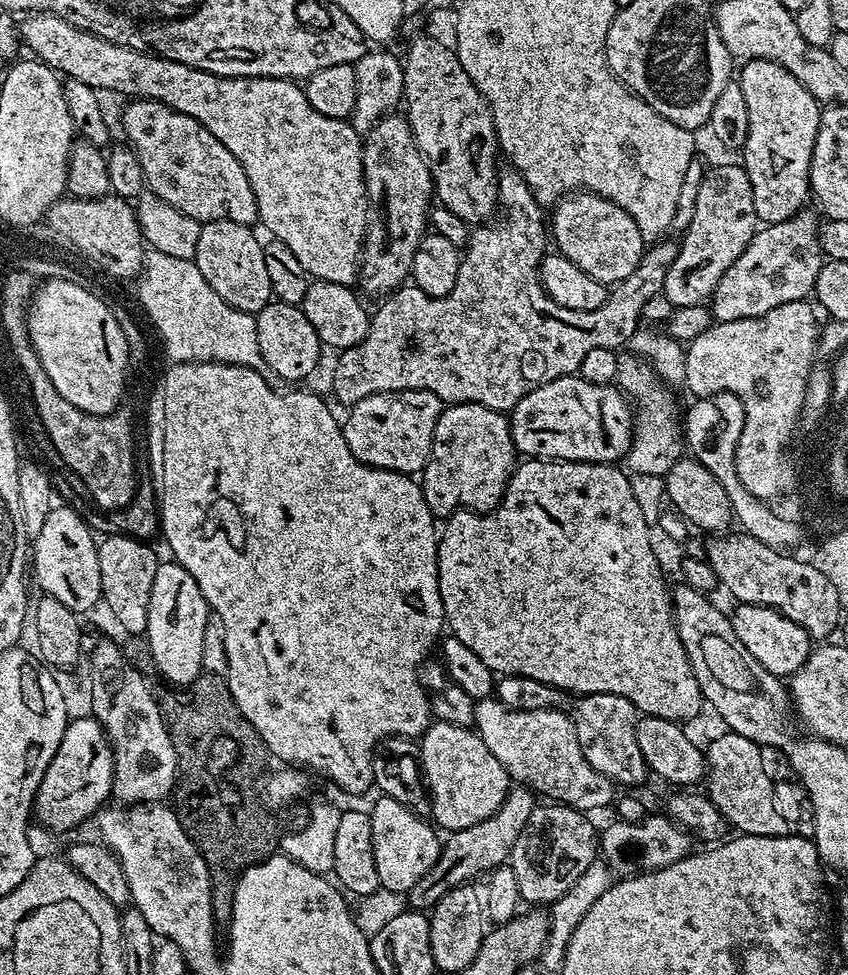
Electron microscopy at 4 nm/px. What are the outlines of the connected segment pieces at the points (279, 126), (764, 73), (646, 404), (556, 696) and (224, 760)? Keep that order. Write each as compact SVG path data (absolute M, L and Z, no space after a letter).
M33 12L25 15L23 20L24 25L22 22L18 28L19 39L22 41L23 47L25 49L28 47L32 51L29 53L35 59L53 68L61 77L86 82L86 86L97 89L101 93L117 92L118 95L124 96L123 98L157 100L182 114L186 114L190 118L194 118L202 126L206 126L206 130L210 130L210 134L214 134L214 138L218 138L222 142L222 146L226 146L226 150L230 150L230 154L234 154L234 158L238 158L242 170L246 170L250 190L254 190L254 198L258 202L259 223L261 225L265 224L272 231L271 235L275 239L282 241L286 246L290 246L290 251L298 257L298 262L302 262L302 270L306 270L309 277L325 280L326 282L338 282L349 286L357 283L360 258L364 250L364 233L370 227L370 219L368 220L370 201L368 191L364 185L364 146L362 136L361 133L352 128L348 120L326 118L326 114L318 114L318 110L314 110L314 106L310 106L303 87L291 80L279 80L273 76L215 76L206 70L198 70L194 66L186 66L182 62L174 62L170 58L162 58L151 52L139 52L138 50L130 50L126 46L118 46L114 42L106 42L106 38L98 38L86 30L78 30L78 26L70 26L70 22L66 22L66 18L58 18L53 12Z
M750 60L738 72L738 83L742 86L742 94L746 97L746 106L750 110L750 130L742 149L742 167L750 178L750 186L754 194L754 210L757 221L761 225L786 222L805 207L804 199L810 196L808 175L810 174L810 158L814 150L814 138L818 138L821 105L808 93L806 86L790 74L781 64L769 60Z
M629 352L619 355L614 382L636 407L632 444L624 459L627 469L634 474L636 472L662 478L684 454L680 416L679 413L676 414L676 404L671 394L673 391L663 383L649 363L642 361L639 355Z
M500 676L494 689L495 699L501 700L507 708L514 710L538 710L556 708L567 712L574 730L580 739L582 754L598 774L606 774L617 785L640 784L648 779L648 764L642 758L638 746L636 708L618 694L569 694L560 688L538 682L525 676Z
M208 670L194 682L168 691L172 692L159 693L158 699L160 712L172 735L176 755L174 811L212 874L212 916L217 925L224 926L232 918L232 897L236 894L236 881L240 873L277 855L282 844L280 828L276 825L275 818L267 812L269 809L258 795L257 788L264 759L269 759L270 753L258 730L254 730L246 714L238 710L238 702L234 702L234 694L230 694L230 686L223 675L215 676Z

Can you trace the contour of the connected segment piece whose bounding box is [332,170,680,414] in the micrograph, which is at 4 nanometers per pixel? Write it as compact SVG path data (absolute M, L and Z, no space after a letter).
M515 170L501 171L498 176L498 204L504 208L505 220L500 220L497 224L493 222L485 222L471 229L468 237L468 243L463 249L460 257L460 269L458 270L458 282L454 282L454 290L450 290L450 294L445 296L427 296L424 291L415 286L401 286L395 292L383 297L379 301L380 304L371 313L368 321L368 333L366 338L362 338L362 342L358 342L354 346L343 349L339 353L340 356L336 360L336 369L332 372L332 392L336 395L336 400L343 406L351 406L362 402L362 398L370 398L374 394L382 394L383 392L405 392L408 388L417 388L418 390L426 390L432 392L445 405L450 404L481 404L490 410L498 410L505 414L511 413L512 408L526 394L530 394L530 390L538 390L538 386L542 386L546 382L554 382L554 378L562 378L579 373L582 366L582 358L586 358L586 354L590 350L598 350L599 348L614 348L617 350L623 349L627 345L628 339L636 332L636 329L641 327L644 320L644 307L646 302L650 302L650 298L661 295L666 282L666 274L670 274L670 266L674 266L674 258L678 258L679 243L672 238L665 238L659 242L652 242L647 245L642 254L642 258L638 262L638 266L634 266L634 271L627 278L622 278L622 282L611 285L606 302L602 302L602 306L598 306L598 310L566 310L566 306L558 306L558 302L554 302L554 298L550 298L544 293L544 287L540 285L540 264L546 255L544 249L544 236L546 240L546 224L540 221L540 212L542 206L534 198L534 194L530 194L530 186L526 186L526 182L522 178L522 174Z

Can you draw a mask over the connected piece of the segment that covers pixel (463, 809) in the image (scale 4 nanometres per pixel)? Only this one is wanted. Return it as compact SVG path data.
M432 722L419 737L418 743L420 766L430 793L430 804L432 800L431 819L441 829L448 828L449 833L454 833L466 826L474 826L474 822L490 818L490 814L502 806L510 787L508 775L502 762L490 754L486 742L482 742L475 730Z

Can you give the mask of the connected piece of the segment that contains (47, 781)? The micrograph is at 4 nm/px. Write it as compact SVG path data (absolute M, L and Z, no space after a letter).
M85 714L69 719L66 730L62 734L62 742L58 742L58 750L54 750L54 758L50 758L50 766L46 766L46 774L36 791L34 801L35 819L40 819L48 828L56 832L68 832L76 828L84 819L95 817L106 801L112 796L112 775L114 762L112 761L112 743L104 733L104 727L91 715Z

